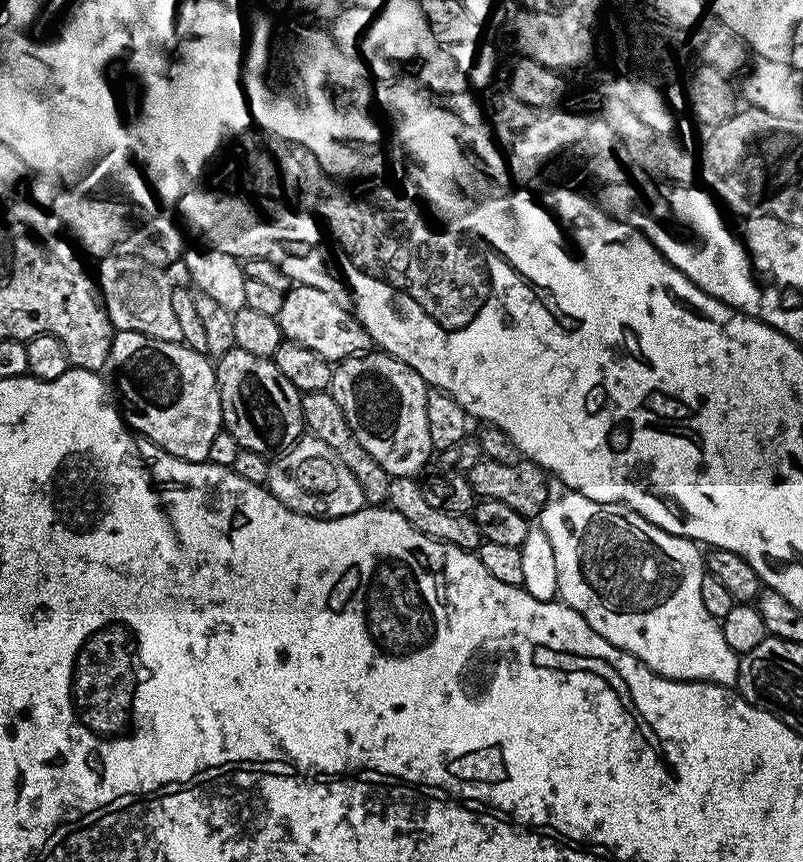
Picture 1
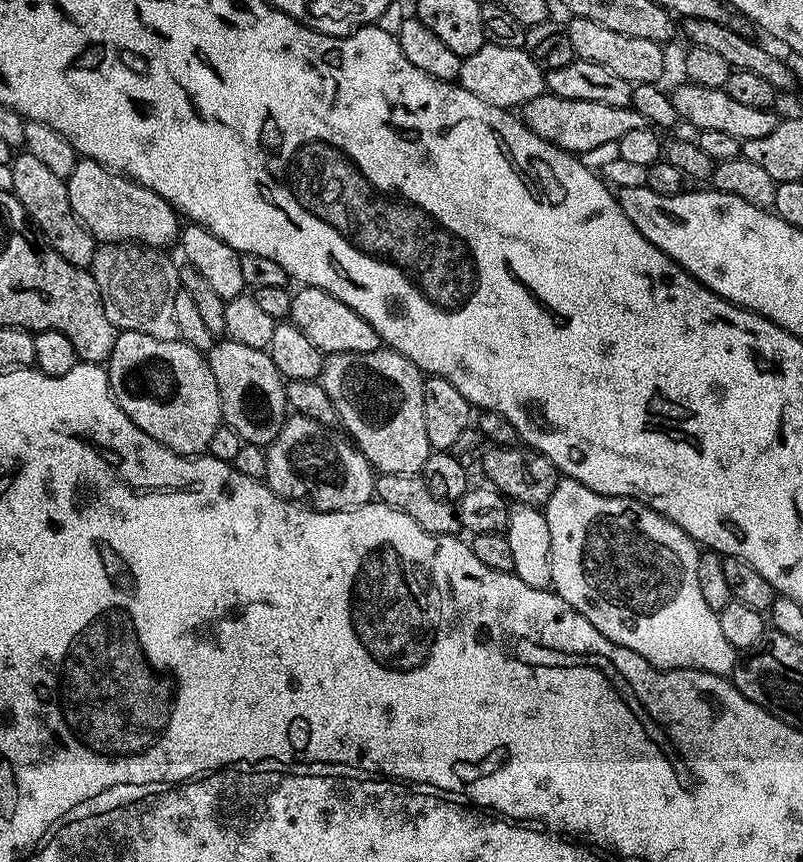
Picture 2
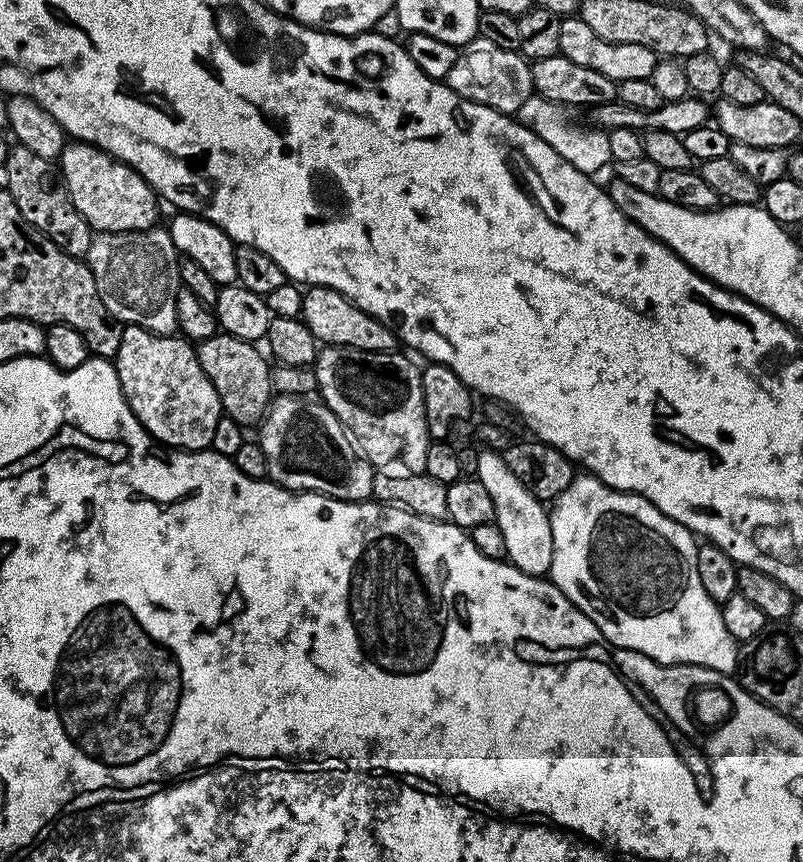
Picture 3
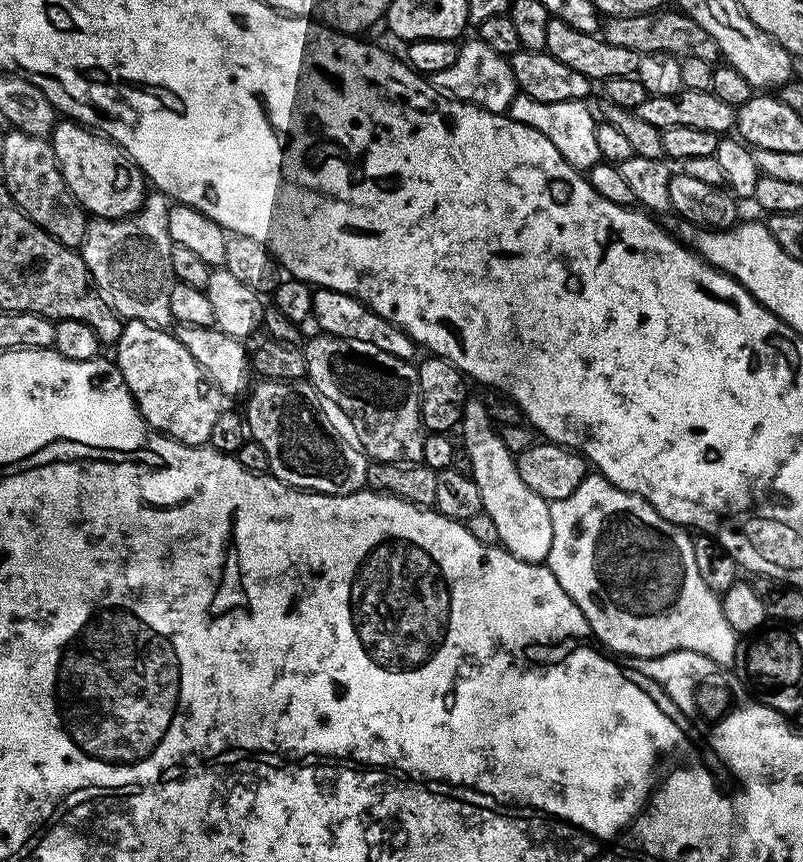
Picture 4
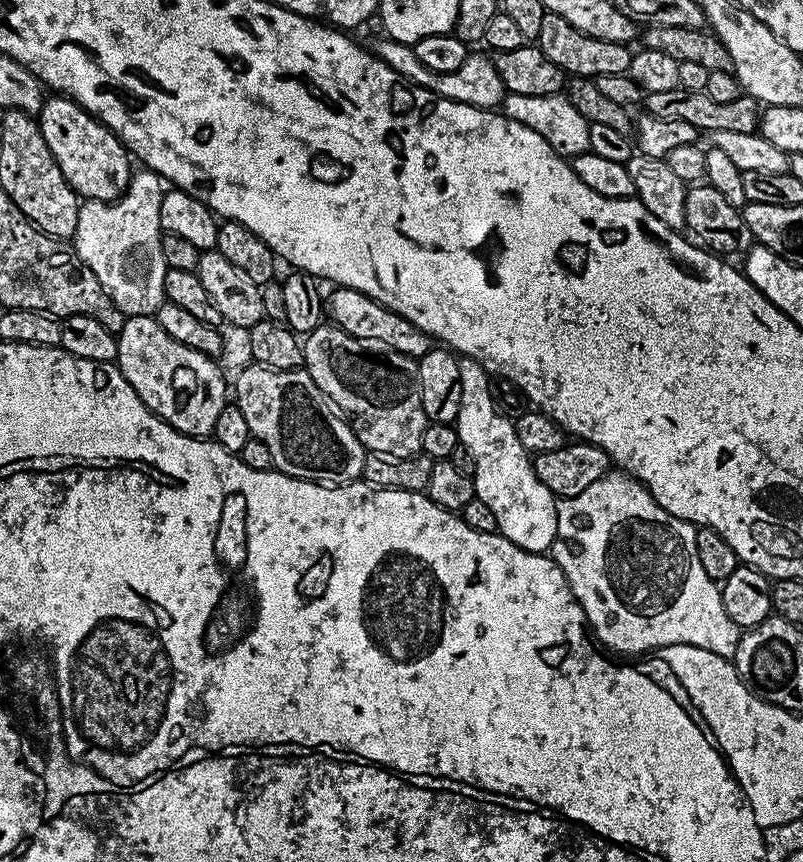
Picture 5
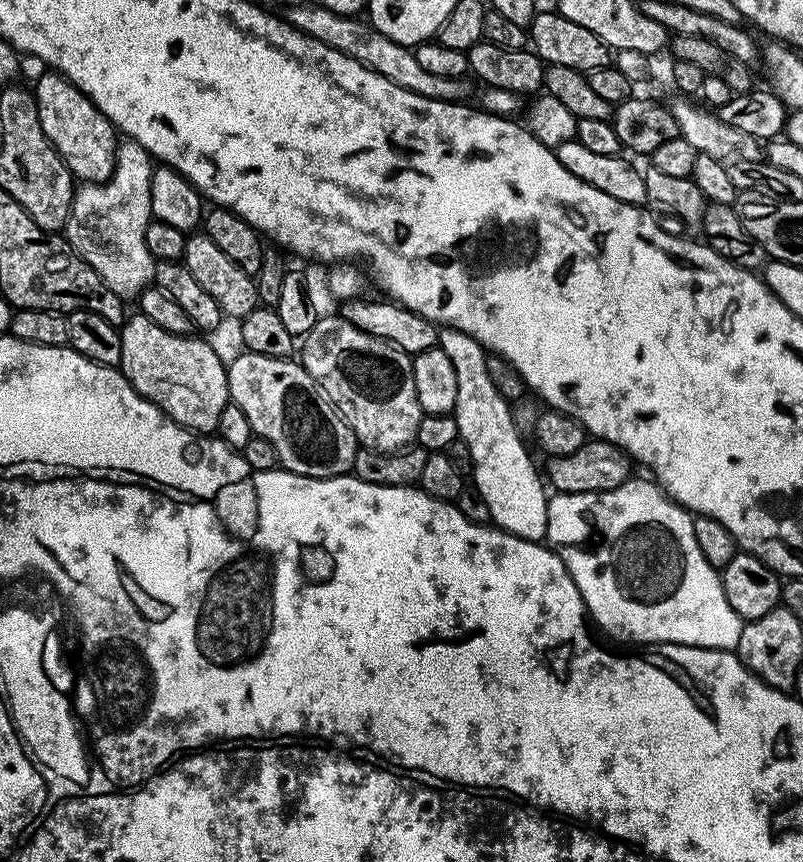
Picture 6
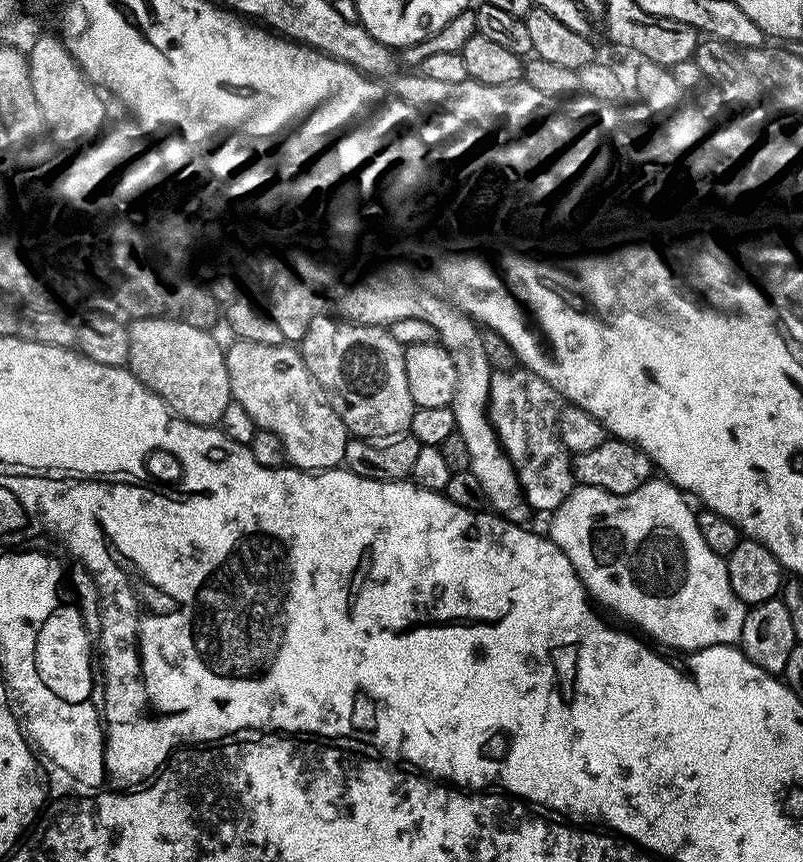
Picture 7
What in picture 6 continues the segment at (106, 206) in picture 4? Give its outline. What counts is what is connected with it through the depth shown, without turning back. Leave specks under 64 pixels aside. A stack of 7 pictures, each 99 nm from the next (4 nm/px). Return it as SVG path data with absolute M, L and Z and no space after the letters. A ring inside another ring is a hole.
M55 70L45 71L45 76L34 87L38 118L46 138L56 148L77 181L84 184L102 184L112 177L116 168L118 147L117 129L94 106L94 102L78 86L74 86L67 76Z

